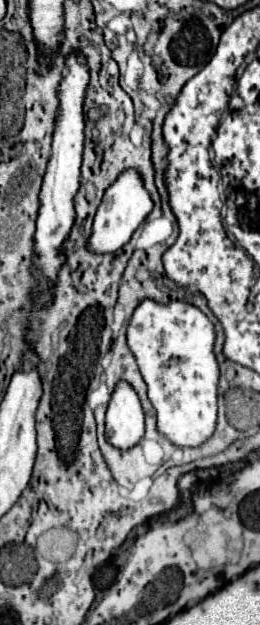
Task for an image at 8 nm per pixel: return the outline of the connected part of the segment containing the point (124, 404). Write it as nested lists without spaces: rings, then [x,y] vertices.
[[[118,382],[106,412],[106,440],[118,450],[130,450],[144,436],[144,412],[128,382]]]

